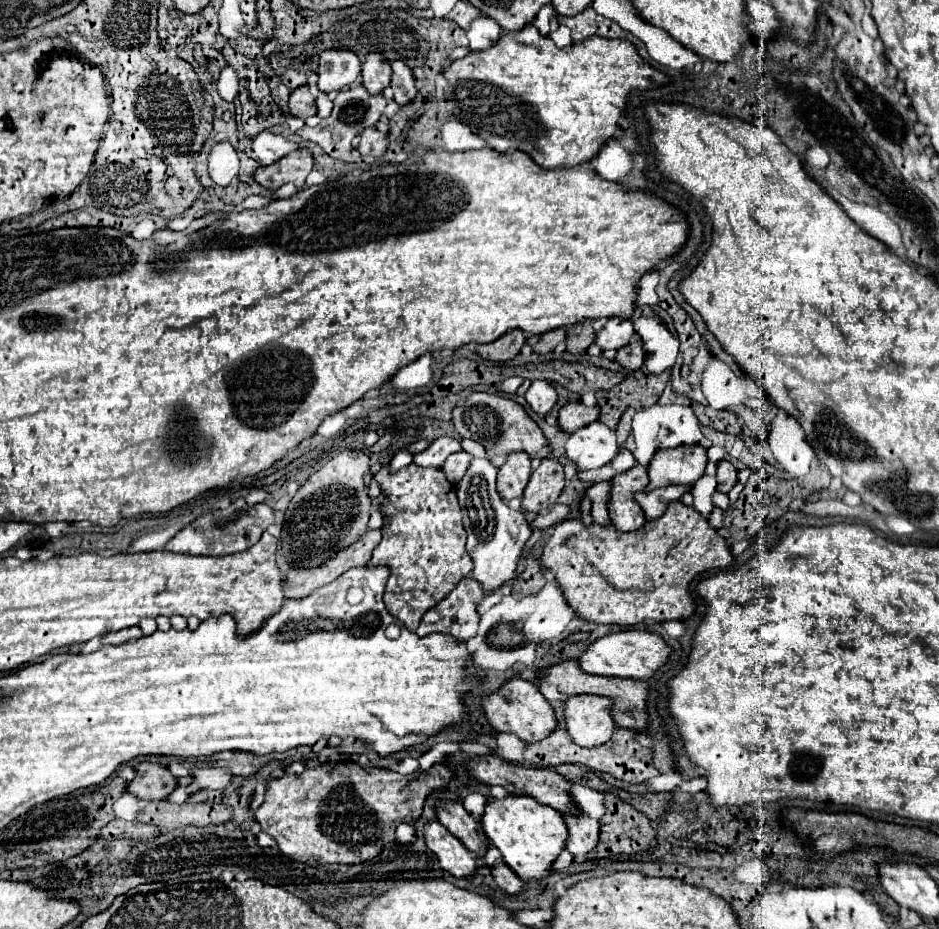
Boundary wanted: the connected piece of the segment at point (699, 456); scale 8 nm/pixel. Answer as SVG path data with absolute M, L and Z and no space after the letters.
M700 444L660 450L648 464L650 484L646 486L646 490L670 484L682 484L690 488L704 474L706 462L706 448L702 448Z

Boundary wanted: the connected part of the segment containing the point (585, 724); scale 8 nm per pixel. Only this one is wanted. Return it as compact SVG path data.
M572 696L564 702L566 730L578 746L600 746L610 740L614 720L610 718L612 702L602 696Z

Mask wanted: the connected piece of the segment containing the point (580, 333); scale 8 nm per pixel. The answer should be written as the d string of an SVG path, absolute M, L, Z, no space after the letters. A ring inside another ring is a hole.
M584 320L578 326L568 326L566 328L566 344L568 352L572 354L582 354L588 350L588 346L594 342L594 328L592 320Z

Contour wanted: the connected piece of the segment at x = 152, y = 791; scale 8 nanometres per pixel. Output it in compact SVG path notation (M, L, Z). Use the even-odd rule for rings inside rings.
M140 762L136 766L136 776L128 784L126 792L134 794L140 800L164 800L176 786L176 778L168 768L160 764Z

